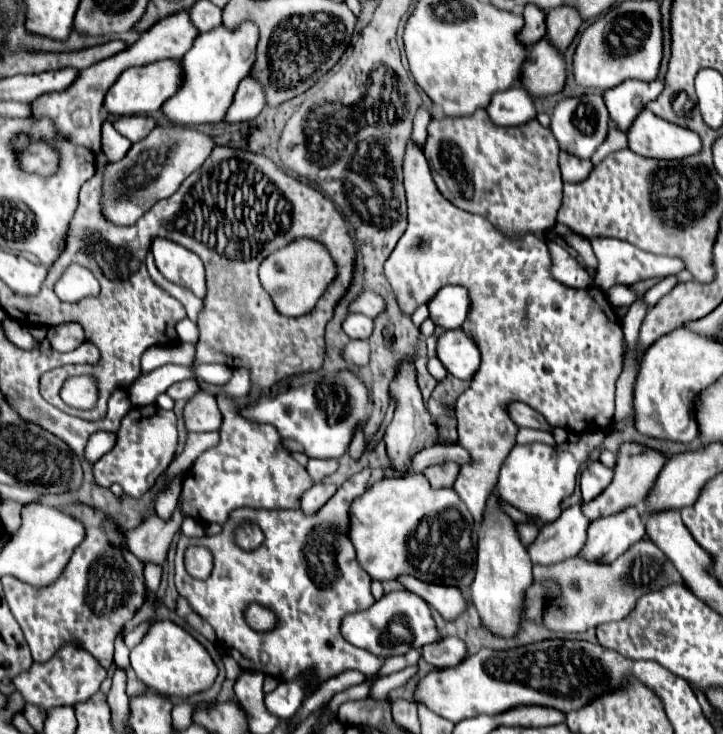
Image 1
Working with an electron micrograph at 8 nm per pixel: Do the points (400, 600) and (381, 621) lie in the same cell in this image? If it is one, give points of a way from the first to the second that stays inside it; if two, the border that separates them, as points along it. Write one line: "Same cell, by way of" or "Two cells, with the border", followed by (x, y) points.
Same cell, by way of (390, 608)

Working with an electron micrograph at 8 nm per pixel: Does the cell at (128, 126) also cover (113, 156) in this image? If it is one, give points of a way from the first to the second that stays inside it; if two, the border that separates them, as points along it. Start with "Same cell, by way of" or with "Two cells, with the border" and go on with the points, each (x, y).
Two cells, with the border (112, 120), (114, 128), (116, 128), (116, 130), (118, 130), (118, 132), (120, 132), (122, 136), (128, 138), (129, 143), (131, 143)

